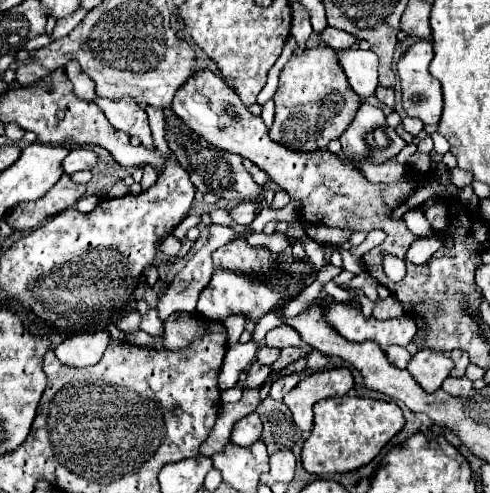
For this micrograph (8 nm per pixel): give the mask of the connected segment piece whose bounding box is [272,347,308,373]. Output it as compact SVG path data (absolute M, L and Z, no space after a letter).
M284 347L280 353L280 359L272 365L272 373L278 373L280 369L284 369L288 363L298 361L302 357L308 355L308 347Z

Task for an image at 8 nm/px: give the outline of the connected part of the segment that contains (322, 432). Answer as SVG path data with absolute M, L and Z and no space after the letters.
M336 397L316 403L314 429L302 447L302 465L308 473L348 473L368 465L382 447L404 427L402 409L394 401L364 397Z

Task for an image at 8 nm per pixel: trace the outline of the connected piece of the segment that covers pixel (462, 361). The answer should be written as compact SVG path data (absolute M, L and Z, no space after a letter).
M454 349L454 351L450 351L450 357L452 357L452 361L454 361L454 369L452 369L452 377L464 377L464 371L466 371L466 367L468 367L468 353L464 353L464 351L460 351L460 349Z

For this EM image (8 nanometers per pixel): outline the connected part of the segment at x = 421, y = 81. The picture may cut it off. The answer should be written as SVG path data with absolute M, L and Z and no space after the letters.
M418 41L408 47L408 51L398 61L398 75L400 75L400 87L402 87L402 107L408 117L418 117L424 123L438 123L442 115L442 89L440 81L434 79L428 71L428 65L434 57L432 43L430 41Z

